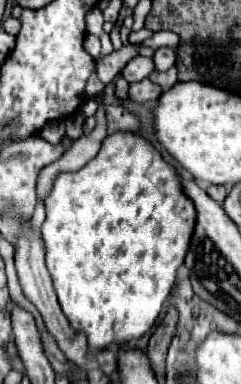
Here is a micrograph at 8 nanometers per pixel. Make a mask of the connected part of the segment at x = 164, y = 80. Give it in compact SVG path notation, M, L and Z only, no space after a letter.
M174 65L174 67L170 67L170 69L164 71L164 73L160 73L160 71L152 71L152 73L150 73L150 81L158 83L158 85L164 87L164 89L170 89L170 87L178 81L178 67Z

